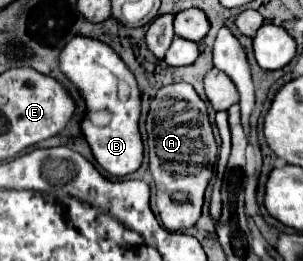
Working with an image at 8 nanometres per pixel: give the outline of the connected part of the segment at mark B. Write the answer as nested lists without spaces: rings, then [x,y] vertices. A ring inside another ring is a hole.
[[[72,38],[60,54],[60,70],[72,80],[86,100],[86,118],[82,120],[82,132],[92,148],[96,162],[112,176],[126,176],[140,168],[144,158],[144,142],[140,136],[140,112],[142,94],[136,78],[124,66],[124,60],[112,46],[106,46],[94,38]],[[98,112],[106,112],[110,120],[106,124],[96,120]]]

